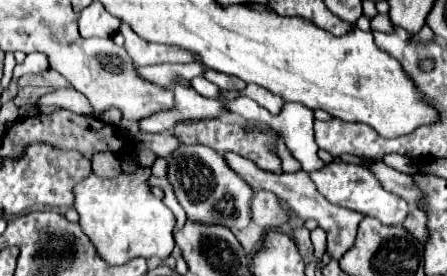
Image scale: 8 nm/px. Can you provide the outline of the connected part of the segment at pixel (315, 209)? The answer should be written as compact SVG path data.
M231 152L225 154L225 160L229 160L229 166L231 166L241 178L245 178L245 182L247 182L253 190L257 190L257 188L269 190L269 192L273 192L277 198L285 200L301 218L313 218L313 220L317 220L319 226L327 232L327 252L331 254L331 258L339 260L341 254L353 246L353 240L355 240L355 234L357 234L357 224L363 220L363 216L361 216L359 212L353 212L353 210L347 210L347 208L329 204L329 202L313 188L313 182L309 180L309 174L307 174L307 172L293 172L293 174L273 174L273 172L265 172L265 170L261 170L257 164L253 164L251 160L247 160L247 158L243 158L243 156L237 156L237 154L231 154Z

